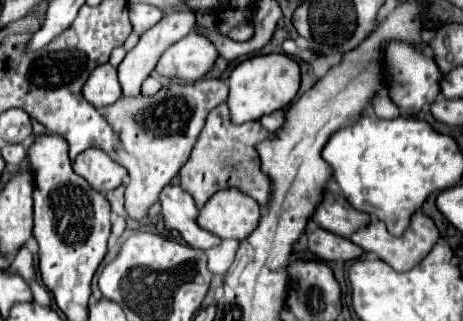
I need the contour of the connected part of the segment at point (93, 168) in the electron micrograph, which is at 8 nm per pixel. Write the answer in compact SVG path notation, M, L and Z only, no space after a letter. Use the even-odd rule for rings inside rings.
M98 148L80 152L80 156L76 156L74 160L74 172L102 194L118 188L122 184L122 178L126 176L126 168Z

